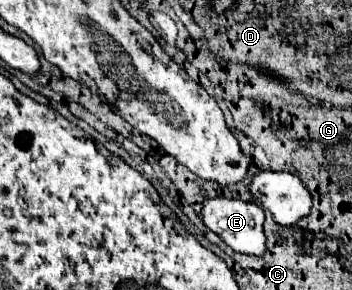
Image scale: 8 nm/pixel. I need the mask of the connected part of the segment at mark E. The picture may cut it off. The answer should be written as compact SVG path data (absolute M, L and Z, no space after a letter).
M208 198L202 202L202 220L204 224L216 232L234 252L244 252L244 254L264 254L266 238L262 232L262 222L264 222L264 210L256 206L254 202L244 202L244 200L228 200L228 198Z

